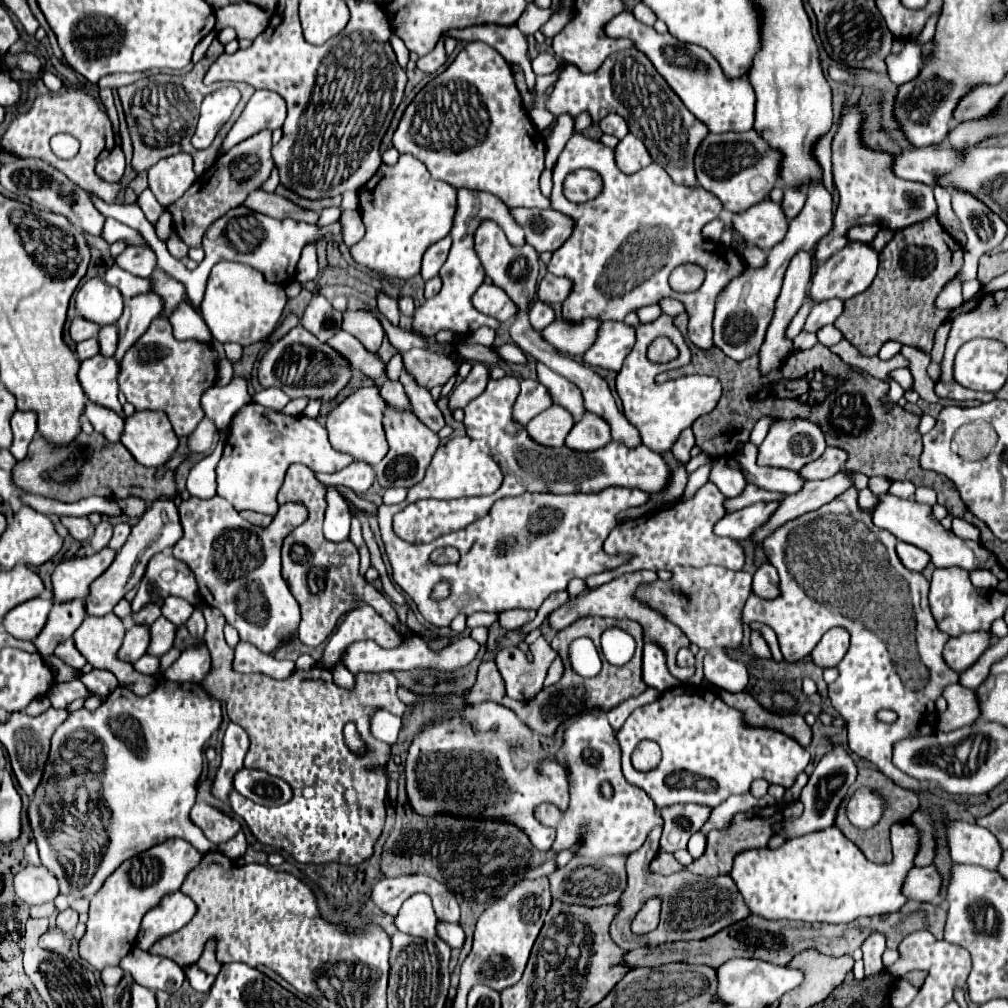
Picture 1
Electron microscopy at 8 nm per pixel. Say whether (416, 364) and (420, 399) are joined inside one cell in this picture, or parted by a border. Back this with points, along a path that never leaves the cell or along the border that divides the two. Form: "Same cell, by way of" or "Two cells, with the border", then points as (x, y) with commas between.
Two cells, with the border (404, 370), (409, 372), (409, 374), (414, 378), (414, 381), (420, 387), (425, 387), (426, 389), (430, 390)

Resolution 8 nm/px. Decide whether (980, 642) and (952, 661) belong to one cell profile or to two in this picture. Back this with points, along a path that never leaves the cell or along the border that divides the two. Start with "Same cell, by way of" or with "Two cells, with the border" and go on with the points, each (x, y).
Same cell, by way of (967, 647)

